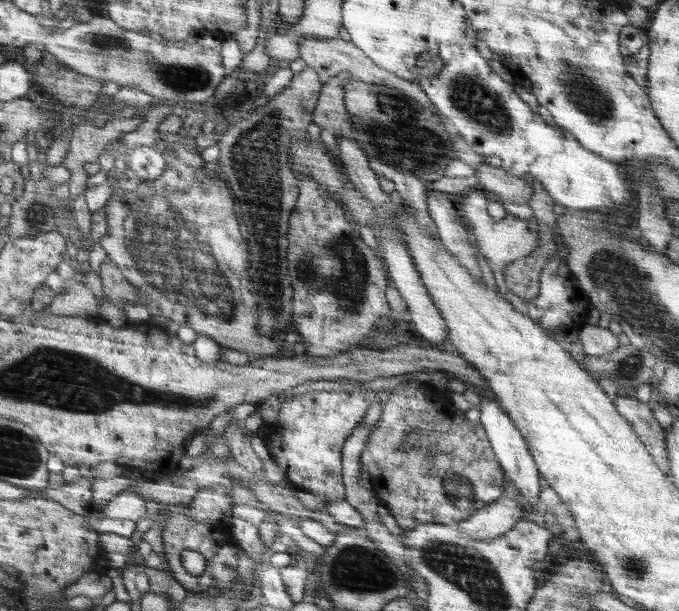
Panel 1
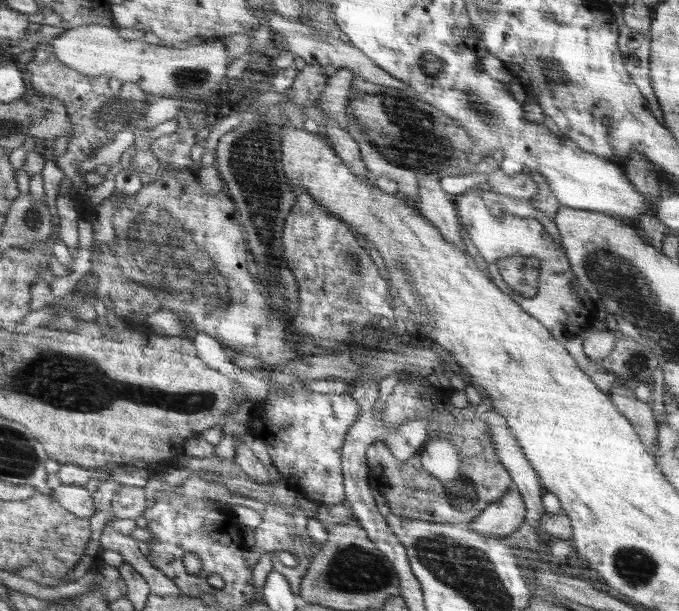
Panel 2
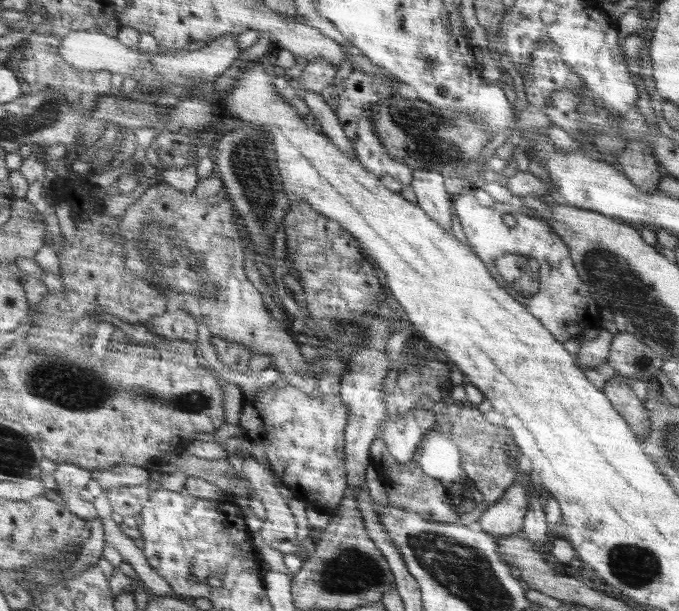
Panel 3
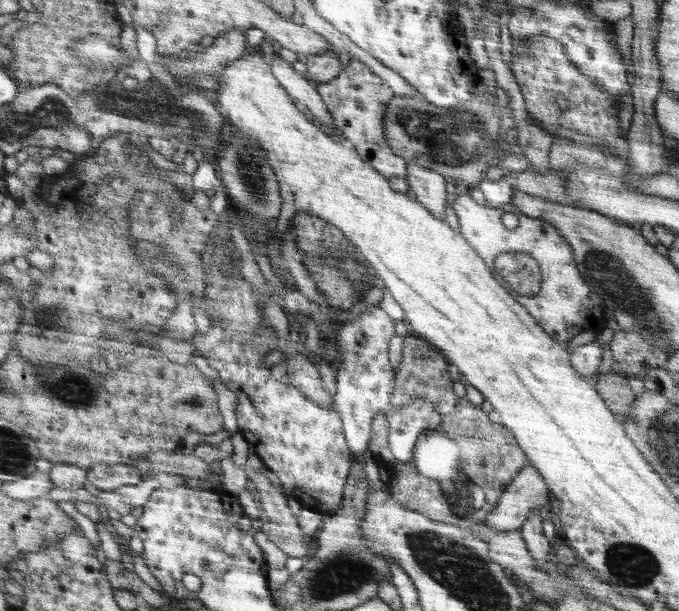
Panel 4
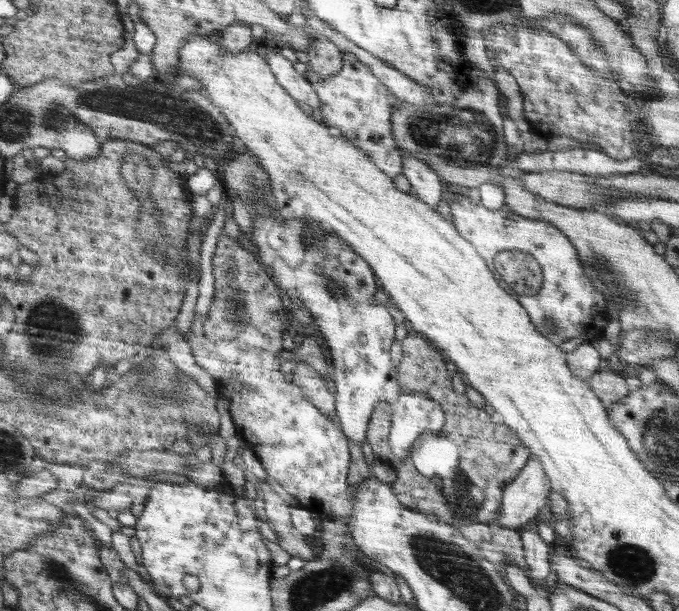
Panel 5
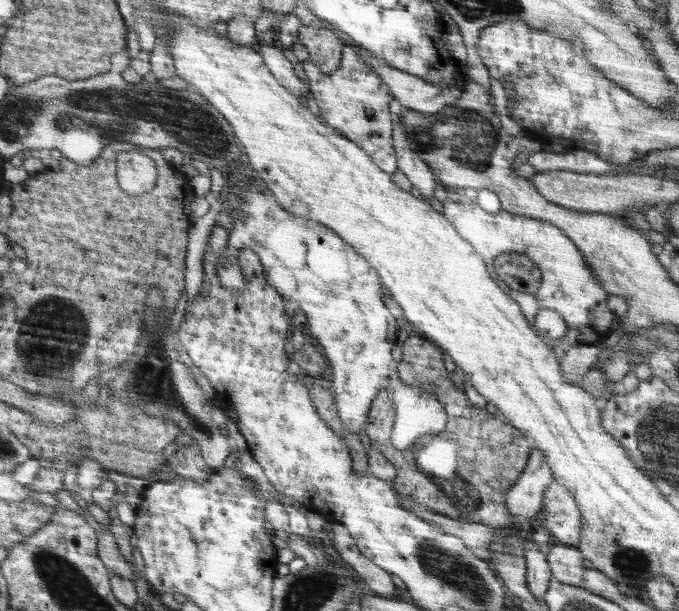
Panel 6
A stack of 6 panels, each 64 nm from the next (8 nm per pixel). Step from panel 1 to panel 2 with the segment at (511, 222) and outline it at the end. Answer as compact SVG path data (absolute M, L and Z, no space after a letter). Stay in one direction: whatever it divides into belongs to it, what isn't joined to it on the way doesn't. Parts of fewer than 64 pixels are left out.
M480 189L463 193L455 207L459 222L464 225L468 237L480 252L480 256L485 258L492 281L502 291L514 296L514 291L506 288L506 283L499 273L497 262L500 259L508 260L514 255L520 255L535 256L539 260L538 292L530 298L518 294L516 300L518 304L522 304L522 308L526 308L526 312L541 321L560 342L591 328L594 321L601 316L589 292L577 279L566 252L558 242L554 242L540 221L533 217L521 218L508 213L503 206L501 206L500 216L492 215L480 196Z

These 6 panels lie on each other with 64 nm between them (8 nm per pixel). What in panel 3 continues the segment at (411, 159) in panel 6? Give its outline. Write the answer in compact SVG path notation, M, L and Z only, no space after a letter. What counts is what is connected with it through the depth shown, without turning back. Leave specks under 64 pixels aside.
M413 170L413 176L411 186L417 203L421 204L428 216L442 224L442 228L452 231L454 210L450 194L445 189L445 179L432 170Z

